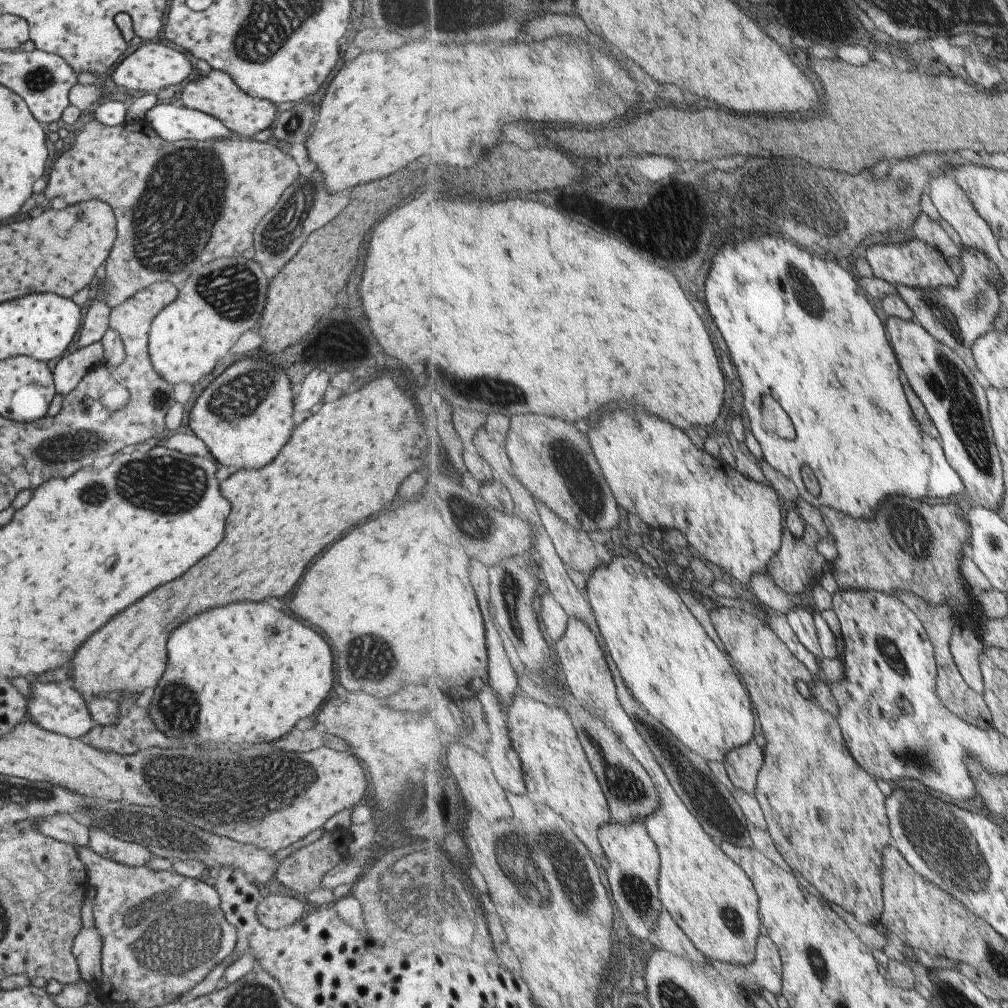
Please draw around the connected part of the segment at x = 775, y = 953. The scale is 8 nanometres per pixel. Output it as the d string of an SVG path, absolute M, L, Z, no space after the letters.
M760 935L758 951L754 963L747 966L727 964L721 960L711 960L715 966L727 978L743 990L761 995L763 989L773 994L782 994L783 962L775 942L767 935Z

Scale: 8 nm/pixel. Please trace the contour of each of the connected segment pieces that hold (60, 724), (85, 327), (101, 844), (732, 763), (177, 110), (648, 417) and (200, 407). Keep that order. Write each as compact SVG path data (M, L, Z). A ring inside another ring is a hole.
M35 677L28 679L31 683L31 694L25 697L25 712L28 718L43 730L55 732L69 738L82 739L93 723L88 715L86 704L77 691L69 687L64 681L39 682Z
M103 298L94 300L85 314L83 324L79 328L77 348L89 346L93 342L100 342L103 334L108 330L109 306L105 306Z
M89 826L87 832L87 847L100 856L109 858L119 864L129 867L144 866L150 859L151 853L147 848L137 845L135 842L125 842L119 838L107 834L101 828Z
M751 740L739 748L733 748L731 752L727 752L722 764L725 764L725 770L737 788L755 795L757 774L763 764L763 754L759 744Z
M158 102L147 110L147 129L153 130L166 142L182 139L191 141L235 140L237 134L225 128L217 118L183 106Z
M613 412L591 430L593 450L603 466L607 483L622 508L640 515L652 528L678 529L699 557L729 573L743 585L755 574L769 571L770 563L782 548L783 512L781 494L766 482L753 482L704 451L695 448L693 440L673 424L647 412Z
M241 360L231 368L223 370L215 380L211 381L197 398L197 402L189 412L189 428L191 432L205 444L210 456L223 466L251 470L261 468L271 462L281 446L287 442L296 427L292 420L295 398L291 395L292 385L283 370L265 360Z

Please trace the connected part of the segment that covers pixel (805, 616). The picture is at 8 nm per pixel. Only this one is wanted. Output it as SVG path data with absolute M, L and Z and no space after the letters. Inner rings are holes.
M796 606L795 610L787 614L787 620L801 643L818 659L820 662L826 658L819 644L817 628L813 614L803 606Z

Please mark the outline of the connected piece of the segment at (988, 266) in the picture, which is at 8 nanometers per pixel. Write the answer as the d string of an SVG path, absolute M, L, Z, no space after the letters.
M965 247L965 252L962 252L961 260L963 266L962 275L958 278L957 288L953 286L945 286L935 289L921 289L913 288L904 285L895 285L897 294L909 304L911 310L915 314L914 320L920 323L923 328L927 330L939 342L947 344L951 350L955 350L963 358L967 365L970 366L973 372L978 370L978 365L976 364L973 347L987 332L994 330L995 320L999 318L1003 308L1002 308L1002 296L997 288L997 282L1001 276L1001 270L999 266L981 250L973 250L973 248Z

